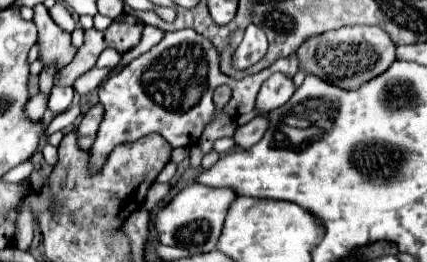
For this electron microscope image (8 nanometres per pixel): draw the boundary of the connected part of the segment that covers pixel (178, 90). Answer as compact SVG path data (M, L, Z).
M195 29L165 31L163 39L153 49L139 55L121 71L113 73L99 87L99 99L105 115L99 125L97 139L89 149L89 173L93 175L103 169L103 163L115 145L137 141L149 133L159 133L171 147L195 145L203 129L215 119L215 105L211 99L215 87L229 85L233 89L233 97L225 107L225 115L239 117L253 111L261 83L277 71L293 79L297 73L297 57L291 55L287 59L279 59L261 73L247 75L237 81L219 71L219 53L207 37L199 35Z

